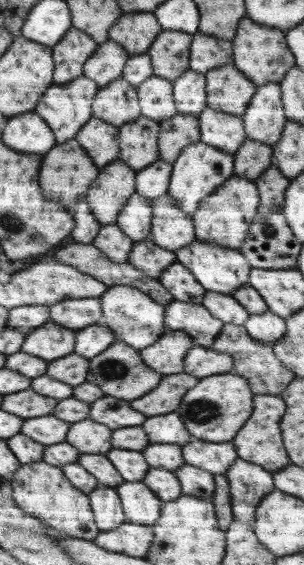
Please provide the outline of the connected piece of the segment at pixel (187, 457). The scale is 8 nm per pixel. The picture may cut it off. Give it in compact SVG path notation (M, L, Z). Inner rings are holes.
M200 439L184 445L182 457L184 463L213 474L224 474L240 459L237 448L231 441L214 443Z

